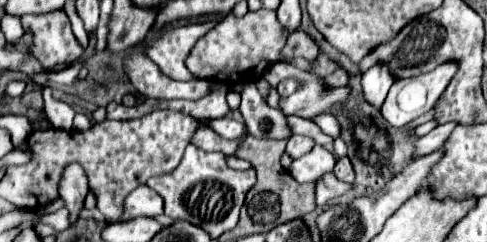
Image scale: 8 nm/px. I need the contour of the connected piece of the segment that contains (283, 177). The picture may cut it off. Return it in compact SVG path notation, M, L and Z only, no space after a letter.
M246 136L246 142L242 142L242 146L238 146L238 150L234 152L236 158L244 158L250 160L254 170L256 170L256 184L252 186L252 190L248 192L246 198L254 198L260 192L274 192L280 198L280 216L278 216L278 224L282 222L290 222L294 218L300 218L302 214L308 214L316 208L314 202L314 184L298 184L292 180L292 176L282 168L280 164L280 156L282 156L282 148L286 148L286 140L264 140L264 138L254 138L254 136Z

